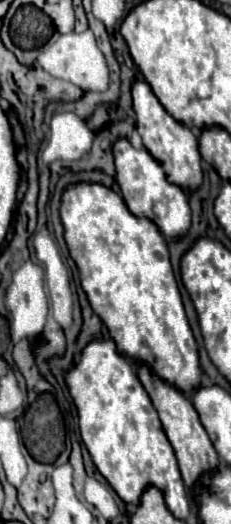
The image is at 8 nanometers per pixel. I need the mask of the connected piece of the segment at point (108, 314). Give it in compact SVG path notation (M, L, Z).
M96 182L68 184L62 192L60 218L64 226L66 246L80 272L80 284L88 296L92 310L108 326L110 338L116 342L118 350L132 362L142 360L150 364L152 372L158 374L164 382L176 386L186 394L192 394L200 386L198 348L184 314L180 290L168 256L168 246L158 226L150 218L134 216L126 208L118 192Z

